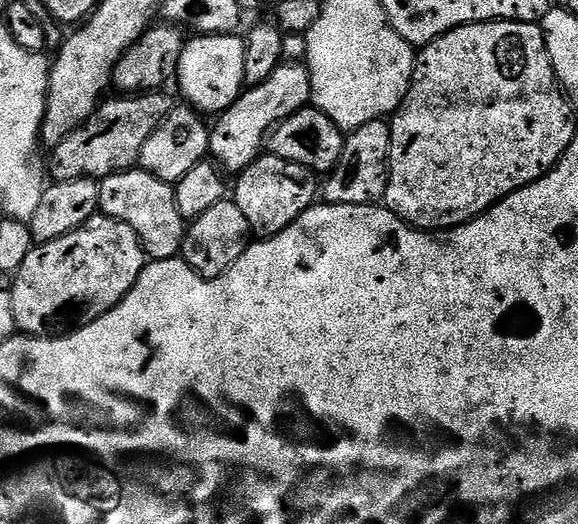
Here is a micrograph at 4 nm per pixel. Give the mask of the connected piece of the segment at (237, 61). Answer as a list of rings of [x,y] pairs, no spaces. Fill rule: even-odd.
[[[193,35],[180,51],[180,61],[176,64],[175,83],[180,83],[180,92],[187,103],[201,114],[219,114],[225,112],[240,97],[244,82],[244,40],[239,35],[202,36]]]

